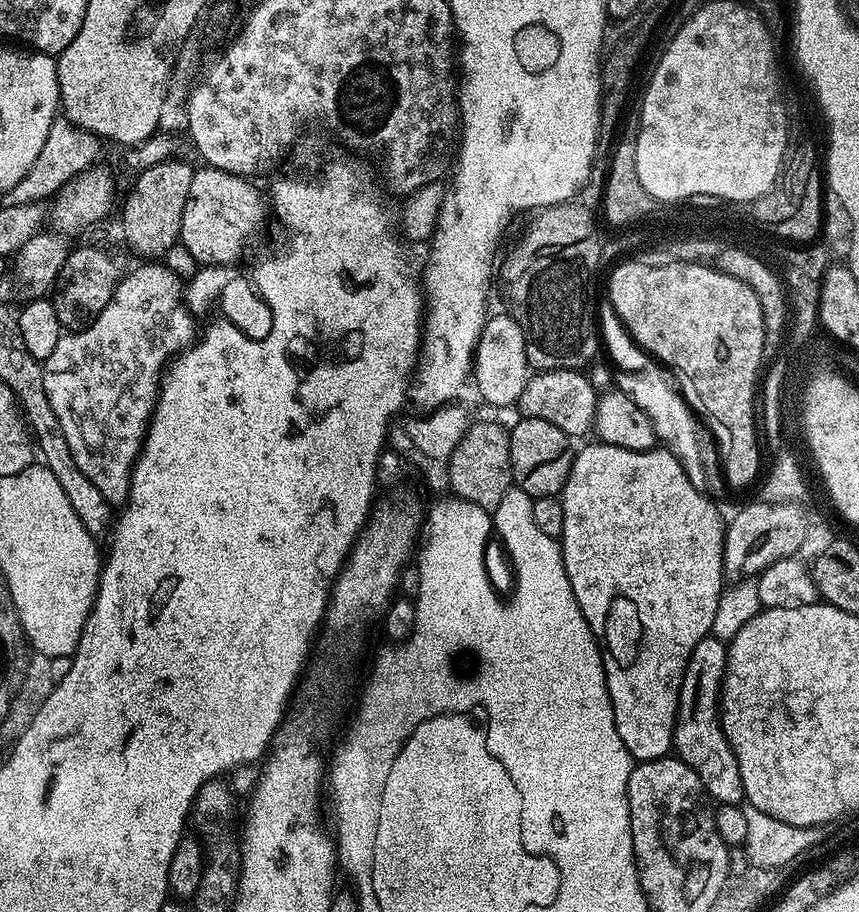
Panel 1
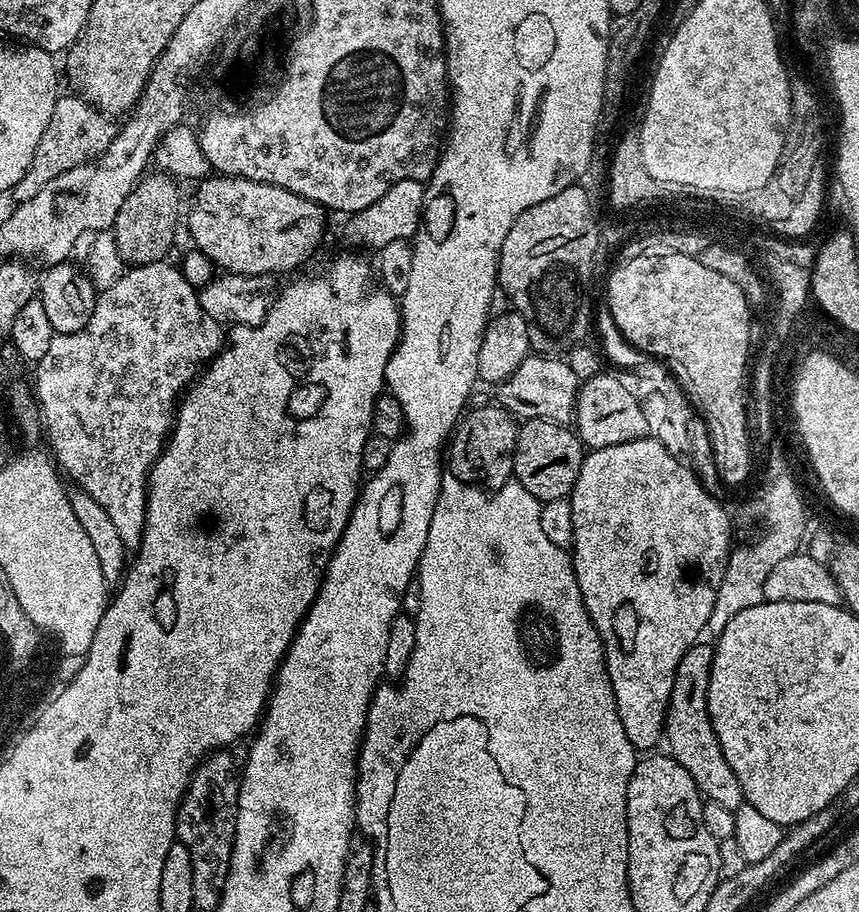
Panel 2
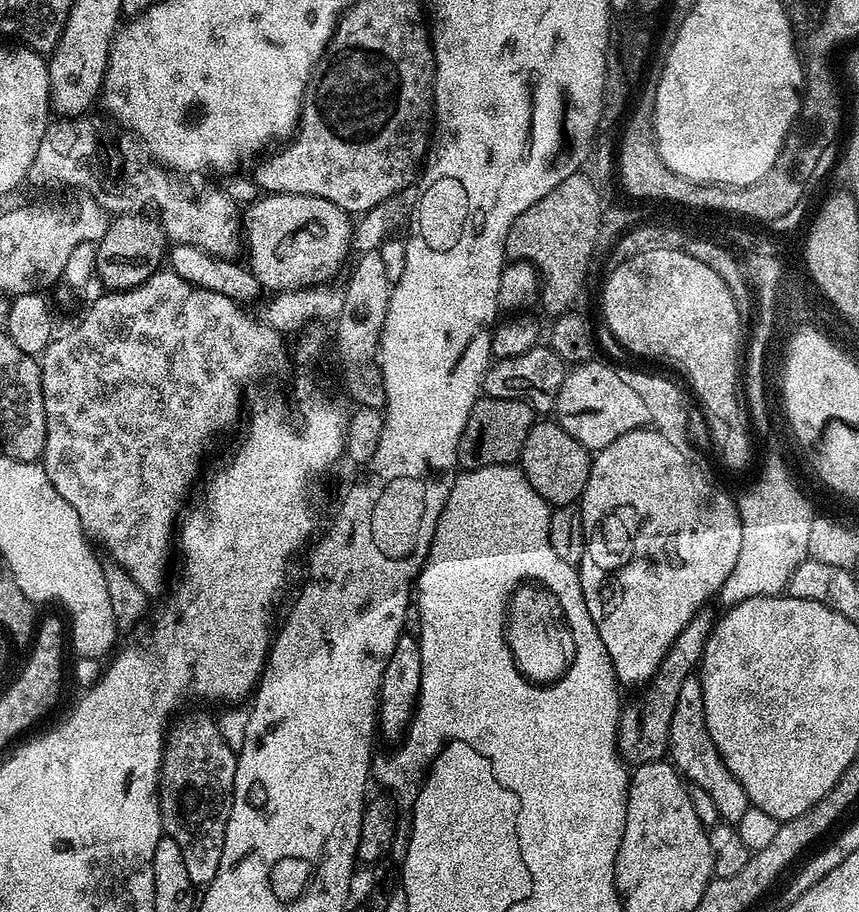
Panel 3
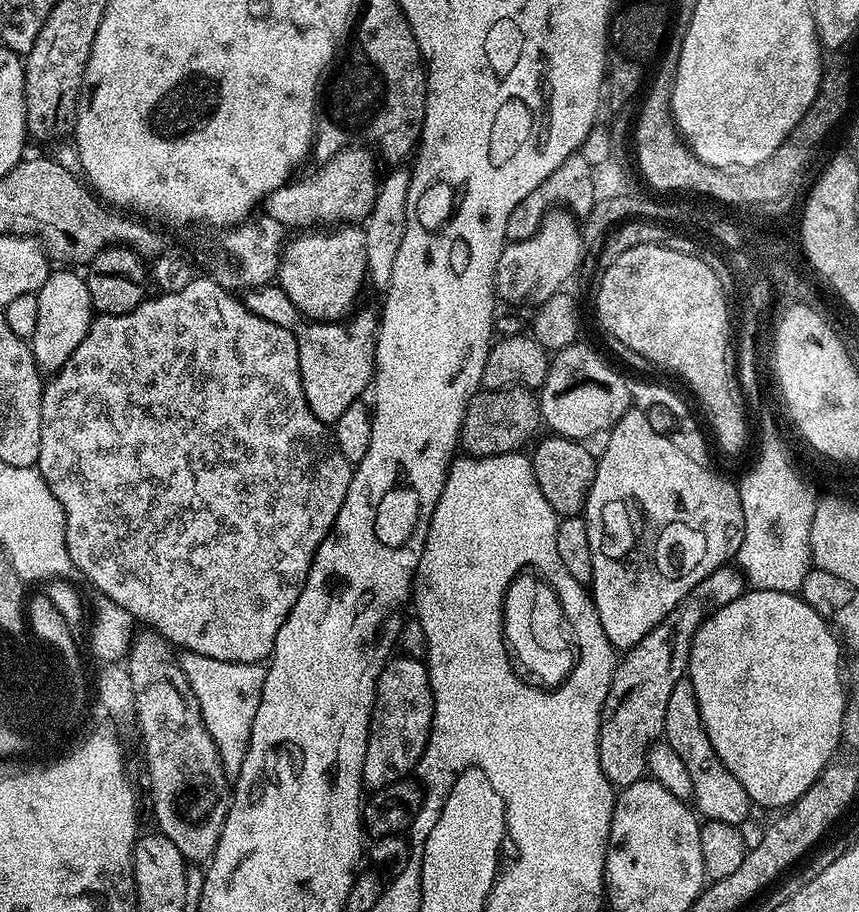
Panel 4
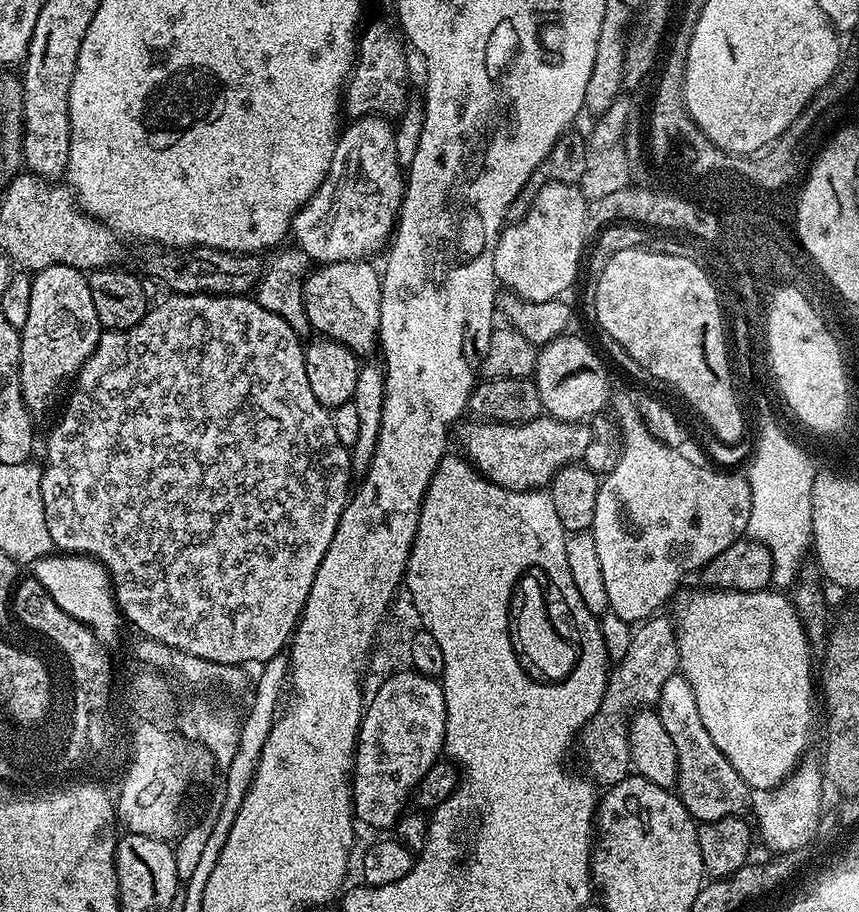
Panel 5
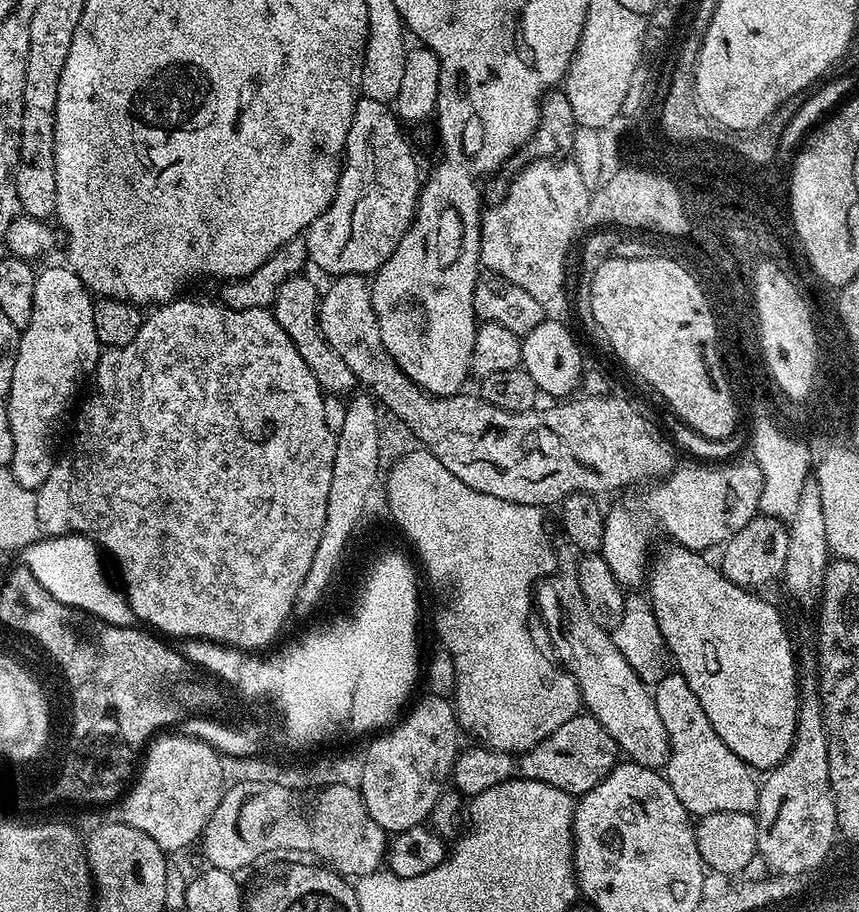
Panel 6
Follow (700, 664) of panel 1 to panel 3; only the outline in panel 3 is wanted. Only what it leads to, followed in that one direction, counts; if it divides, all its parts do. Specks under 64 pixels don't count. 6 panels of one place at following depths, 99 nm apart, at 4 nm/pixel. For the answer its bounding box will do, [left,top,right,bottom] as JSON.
[667,674,749,826]

